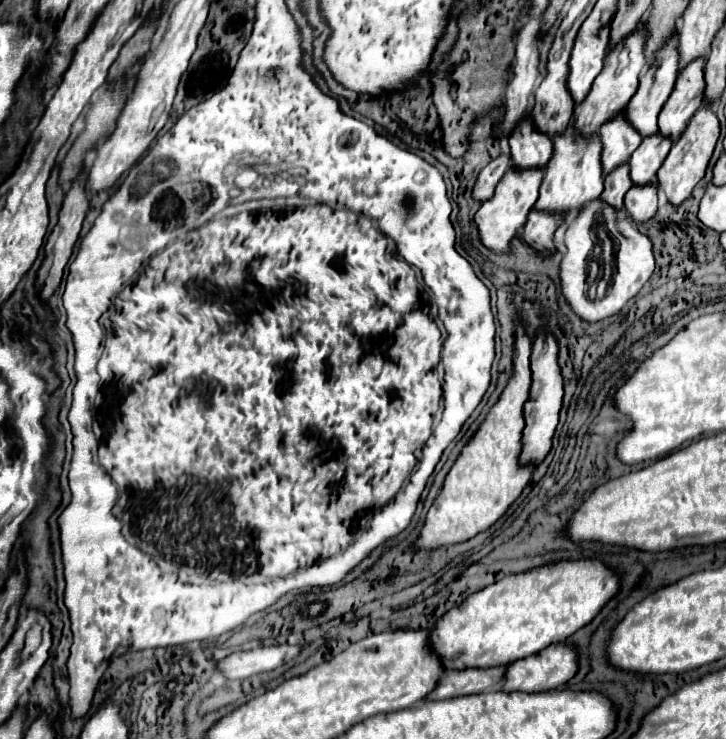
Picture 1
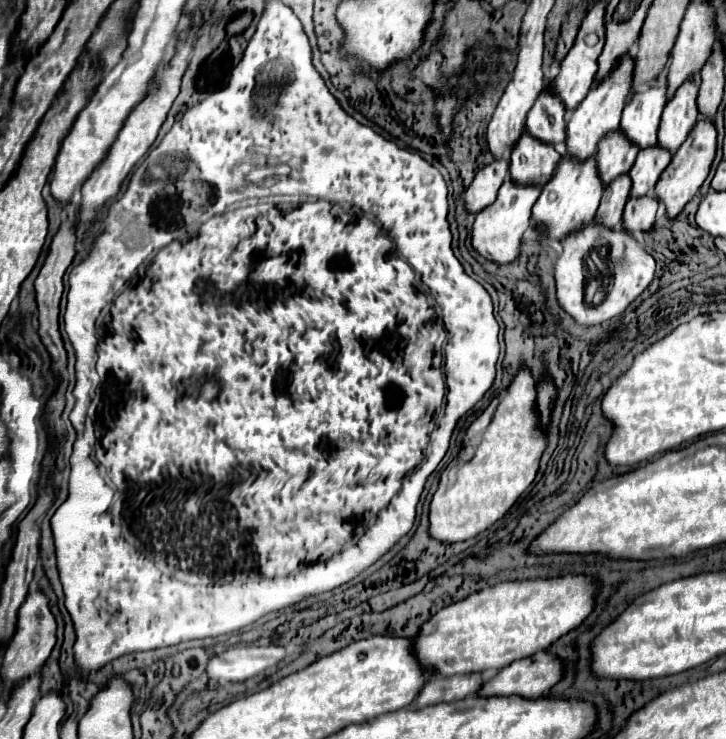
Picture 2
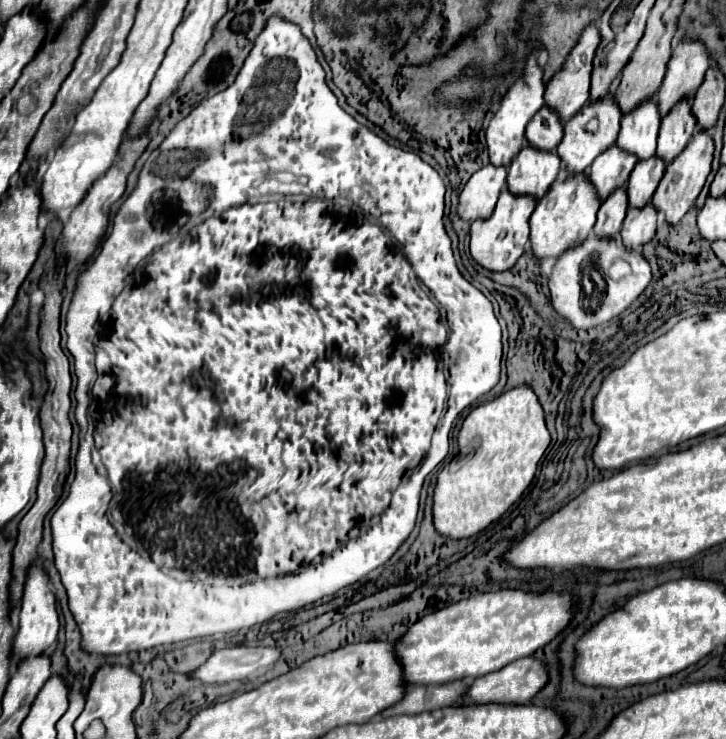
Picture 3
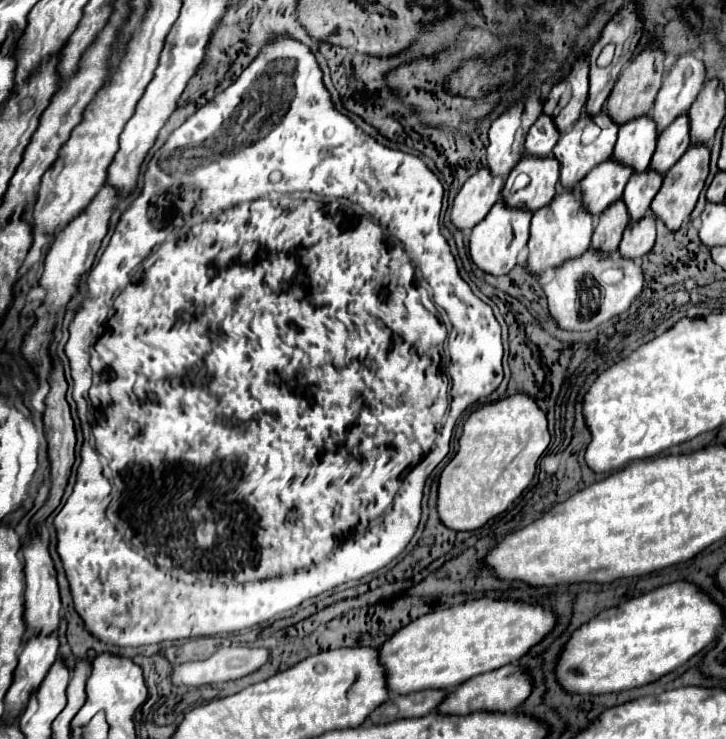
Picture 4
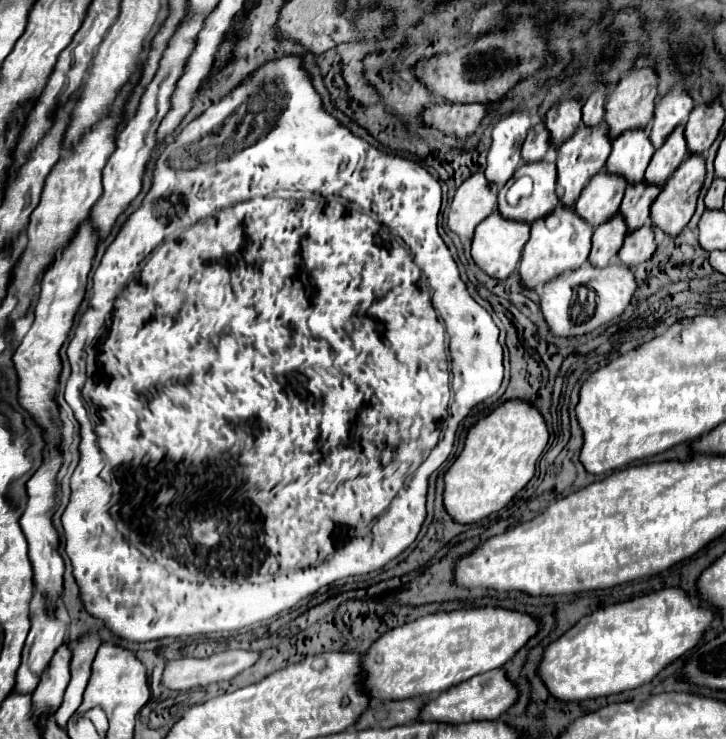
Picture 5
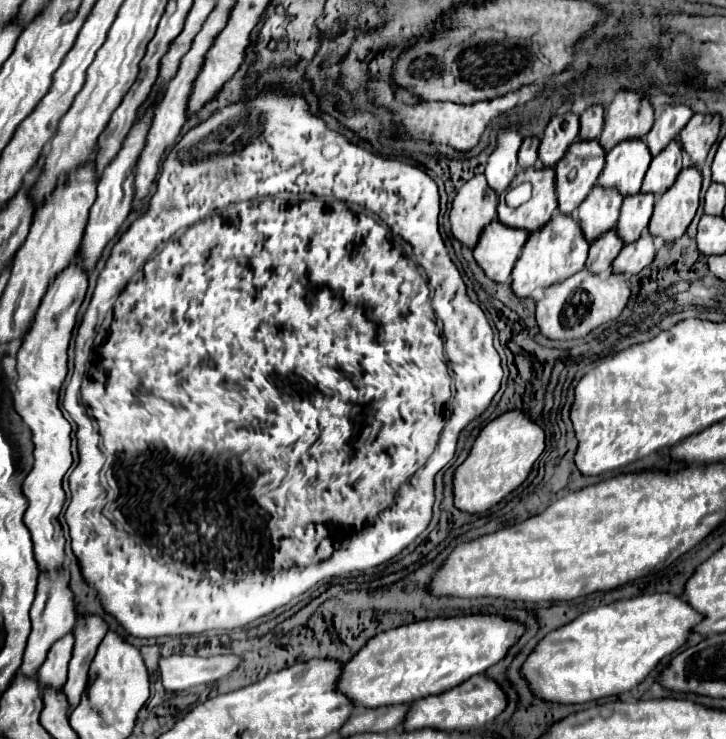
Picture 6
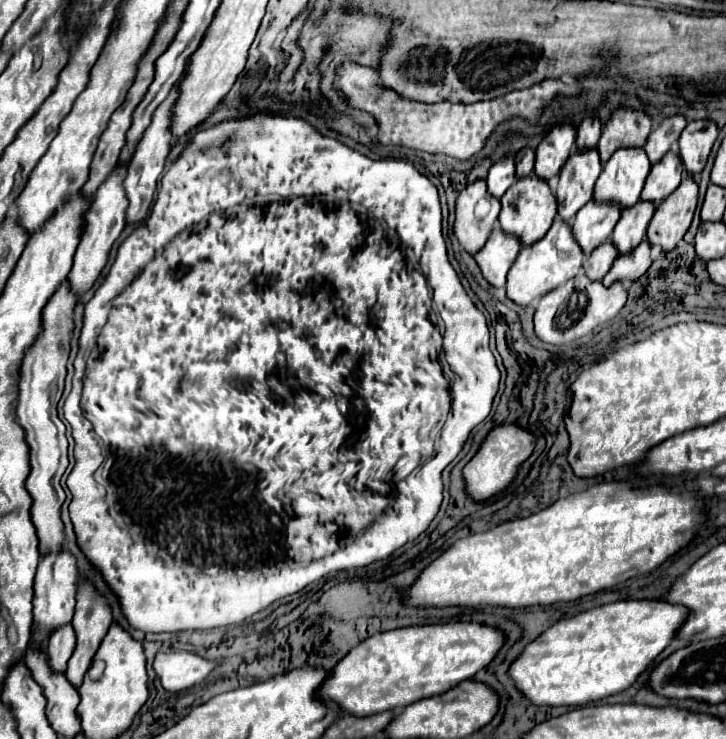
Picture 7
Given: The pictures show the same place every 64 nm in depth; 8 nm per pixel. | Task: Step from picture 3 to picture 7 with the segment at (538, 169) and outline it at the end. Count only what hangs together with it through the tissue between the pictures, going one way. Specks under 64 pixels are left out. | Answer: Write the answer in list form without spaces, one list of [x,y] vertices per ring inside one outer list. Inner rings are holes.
[[[526,176],[524,180],[518,180],[514,186],[510,186],[508,192],[502,196],[502,210],[500,210],[498,220],[506,234],[520,238],[520,242],[524,246],[528,246],[528,244],[534,244],[536,240],[540,240],[548,232],[554,216],[556,216],[556,196],[552,194],[548,182],[536,180],[536,176]],[[516,194],[522,194],[522,198],[518,202],[514,202],[514,206],[510,208],[510,202]]]

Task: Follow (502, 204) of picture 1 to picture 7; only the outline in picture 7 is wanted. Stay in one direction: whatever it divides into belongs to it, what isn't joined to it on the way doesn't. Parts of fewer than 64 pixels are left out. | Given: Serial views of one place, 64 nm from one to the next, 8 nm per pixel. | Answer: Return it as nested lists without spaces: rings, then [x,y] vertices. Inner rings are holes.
[[[494,228],[492,236],[488,238],[488,244],[484,244],[484,248],[474,258],[484,278],[492,286],[504,286],[506,274],[514,264],[518,252],[520,240],[510,240],[510,236],[504,236],[504,232],[500,232],[500,228]]]

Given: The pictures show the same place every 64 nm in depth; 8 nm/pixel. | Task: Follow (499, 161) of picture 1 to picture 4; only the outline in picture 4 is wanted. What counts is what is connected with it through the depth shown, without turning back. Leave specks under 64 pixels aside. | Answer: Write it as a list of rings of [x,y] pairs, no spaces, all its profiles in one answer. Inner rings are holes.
[[[488,168],[478,170],[456,194],[450,214],[452,222],[462,230],[470,230],[472,226],[476,226],[480,220],[484,220],[484,216],[488,216],[490,208],[500,198],[502,186],[502,176],[492,176]]]

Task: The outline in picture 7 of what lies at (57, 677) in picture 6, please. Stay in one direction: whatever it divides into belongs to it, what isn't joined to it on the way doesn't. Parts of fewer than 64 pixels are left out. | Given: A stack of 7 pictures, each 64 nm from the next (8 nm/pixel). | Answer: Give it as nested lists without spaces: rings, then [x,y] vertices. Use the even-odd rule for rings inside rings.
[[[72,626],[58,628],[50,636],[46,652],[48,652],[48,668],[52,668],[52,672],[60,672],[60,674],[66,672],[66,662],[74,652],[74,642],[76,638],[74,638]]]

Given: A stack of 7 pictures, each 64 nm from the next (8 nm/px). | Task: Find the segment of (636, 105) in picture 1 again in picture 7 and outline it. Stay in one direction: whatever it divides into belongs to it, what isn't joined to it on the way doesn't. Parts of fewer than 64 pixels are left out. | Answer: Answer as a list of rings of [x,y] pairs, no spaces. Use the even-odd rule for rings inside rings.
[[[618,148],[594,186],[594,198],[604,202],[618,202],[628,208],[640,200],[640,190],[650,170],[650,160],[644,148]]]

